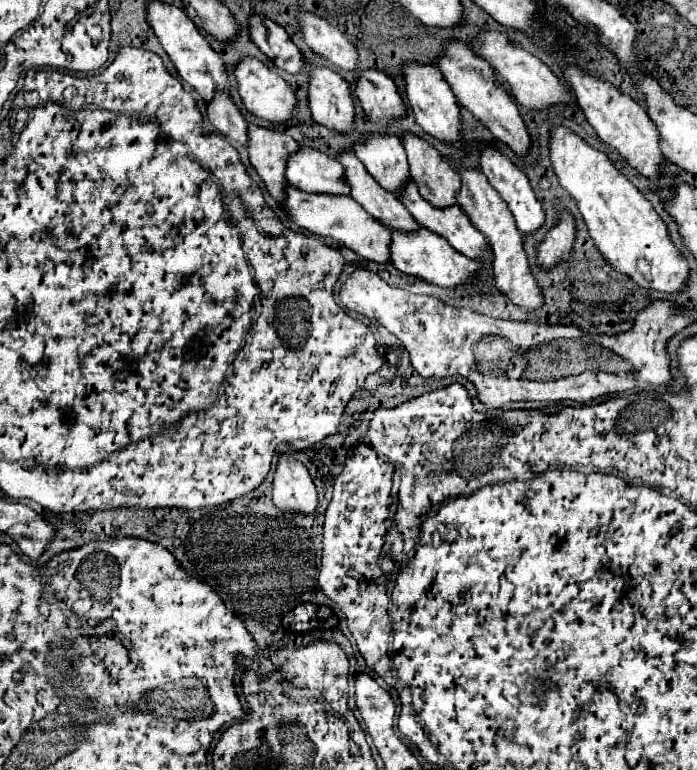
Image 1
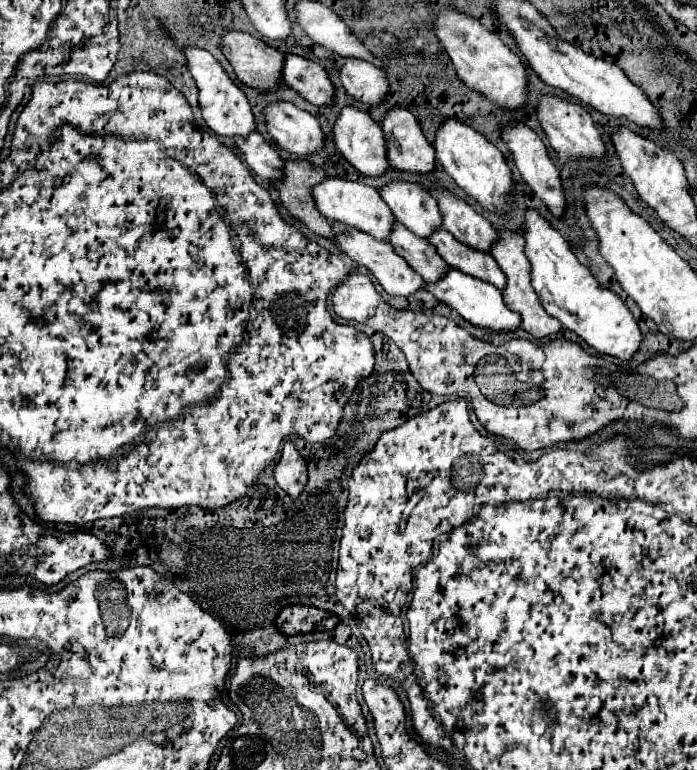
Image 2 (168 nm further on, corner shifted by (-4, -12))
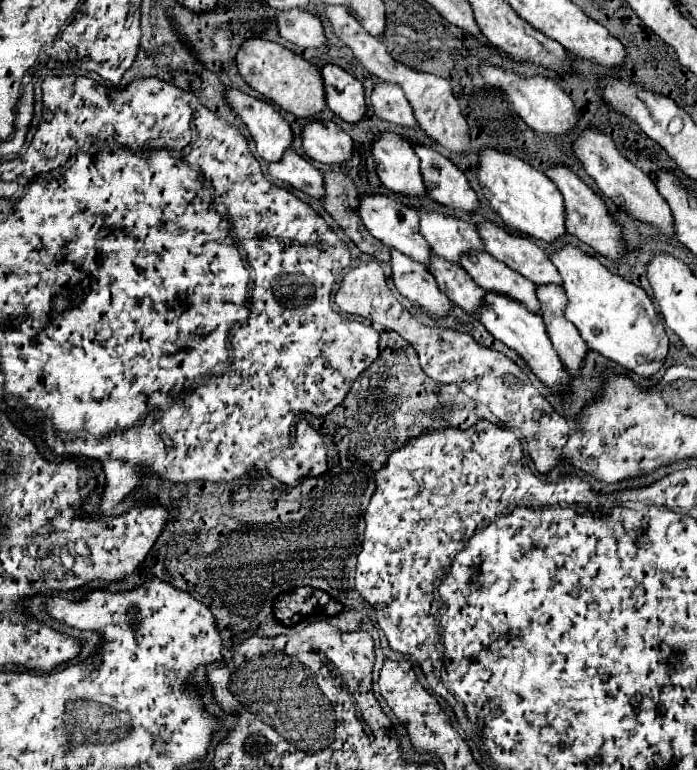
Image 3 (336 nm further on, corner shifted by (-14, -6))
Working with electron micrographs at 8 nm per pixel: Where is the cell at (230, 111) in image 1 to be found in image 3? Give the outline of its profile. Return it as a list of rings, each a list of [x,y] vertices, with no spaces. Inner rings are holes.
[[[287,149],[279,161],[269,163],[269,175],[315,199],[323,197],[323,173],[293,149]]]

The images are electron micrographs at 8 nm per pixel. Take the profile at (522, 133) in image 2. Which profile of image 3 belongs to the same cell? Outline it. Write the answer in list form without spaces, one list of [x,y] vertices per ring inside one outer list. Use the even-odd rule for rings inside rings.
[[[553,165],[553,167],[545,169],[543,173],[555,183],[555,187],[563,195],[563,203],[565,203],[565,223],[567,223],[565,229],[571,235],[579,237],[583,243],[591,245],[597,253],[601,253],[601,255],[605,255],[609,259],[619,259],[623,255],[621,231],[613,223],[611,215],[607,213],[607,207],[605,207],[603,199],[597,193],[593,193],[567,165]]]

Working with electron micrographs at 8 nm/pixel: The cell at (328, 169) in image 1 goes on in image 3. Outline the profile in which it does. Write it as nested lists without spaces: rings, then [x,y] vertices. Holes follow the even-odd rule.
[[[359,195],[359,209],[355,209],[355,213],[361,217],[363,225],[367,227],[367,231],[377,237],[383,245],[391,247],[391,249],[399,249],[401,253],[409,255],[411,259],[427,265],[429,263],[429,245],[423,239],[423,235],[419,233],[419,217],[415,213],[415,209],[411,209],[405,203],[399,203],[397,199],[393,199],[391,195]]]

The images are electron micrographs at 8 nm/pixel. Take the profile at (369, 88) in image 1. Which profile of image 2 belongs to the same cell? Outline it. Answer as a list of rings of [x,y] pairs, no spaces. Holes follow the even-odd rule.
[[[395,107],[385,115],[383,133],[393,169],[429,175],[435,171],[435,149],[421,133],[411,111]]]

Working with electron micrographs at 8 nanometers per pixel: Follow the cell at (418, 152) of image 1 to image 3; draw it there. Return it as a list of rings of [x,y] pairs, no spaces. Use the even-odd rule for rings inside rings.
[[[483,221],[477,225],[477,231],[481,235],[483,247],[487,253],[491,253],[495,259],[503,261],[523,277],[531,279],[537,285],[543,283],[555,283],[561,285],[559,271],[549,261],[549,255],[535,245],[525,235],[509,233],[507,229],[499,227],[497,223]]]

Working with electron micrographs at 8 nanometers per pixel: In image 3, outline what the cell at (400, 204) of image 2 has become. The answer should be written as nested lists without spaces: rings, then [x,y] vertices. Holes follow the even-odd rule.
[[[429,207],[417,209],[419,213],[419,231],[429,243],[429,247],[445,257],[447,261],[459,263],[459,255],[483,249],[483,243],[479,241],[479,233],[473,225],[465,223],[457,217],[447,217],[443,213],[437,213]]]

